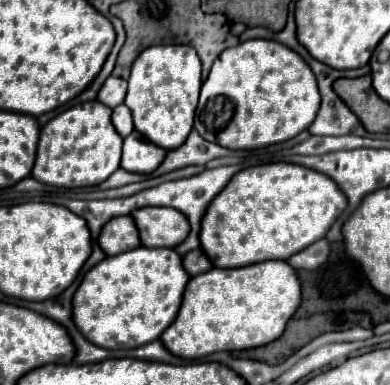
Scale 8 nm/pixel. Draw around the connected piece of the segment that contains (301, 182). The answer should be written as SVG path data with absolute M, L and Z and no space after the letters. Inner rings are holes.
M291 163L255 165L233 175L225 191L209 203L209 209L201 219L199 243L203 253L211 259L213 267L221 267L221 269L245 267L269 259L285 261L291 255L303 251L303 247L309 247L311 243L323 239L329 227L333 225L333 221L343 213L345 207L347 207L347 199L343 199L343 191L339 191L335 183L331 183L331 179L319 175L317 171L291 165Z

